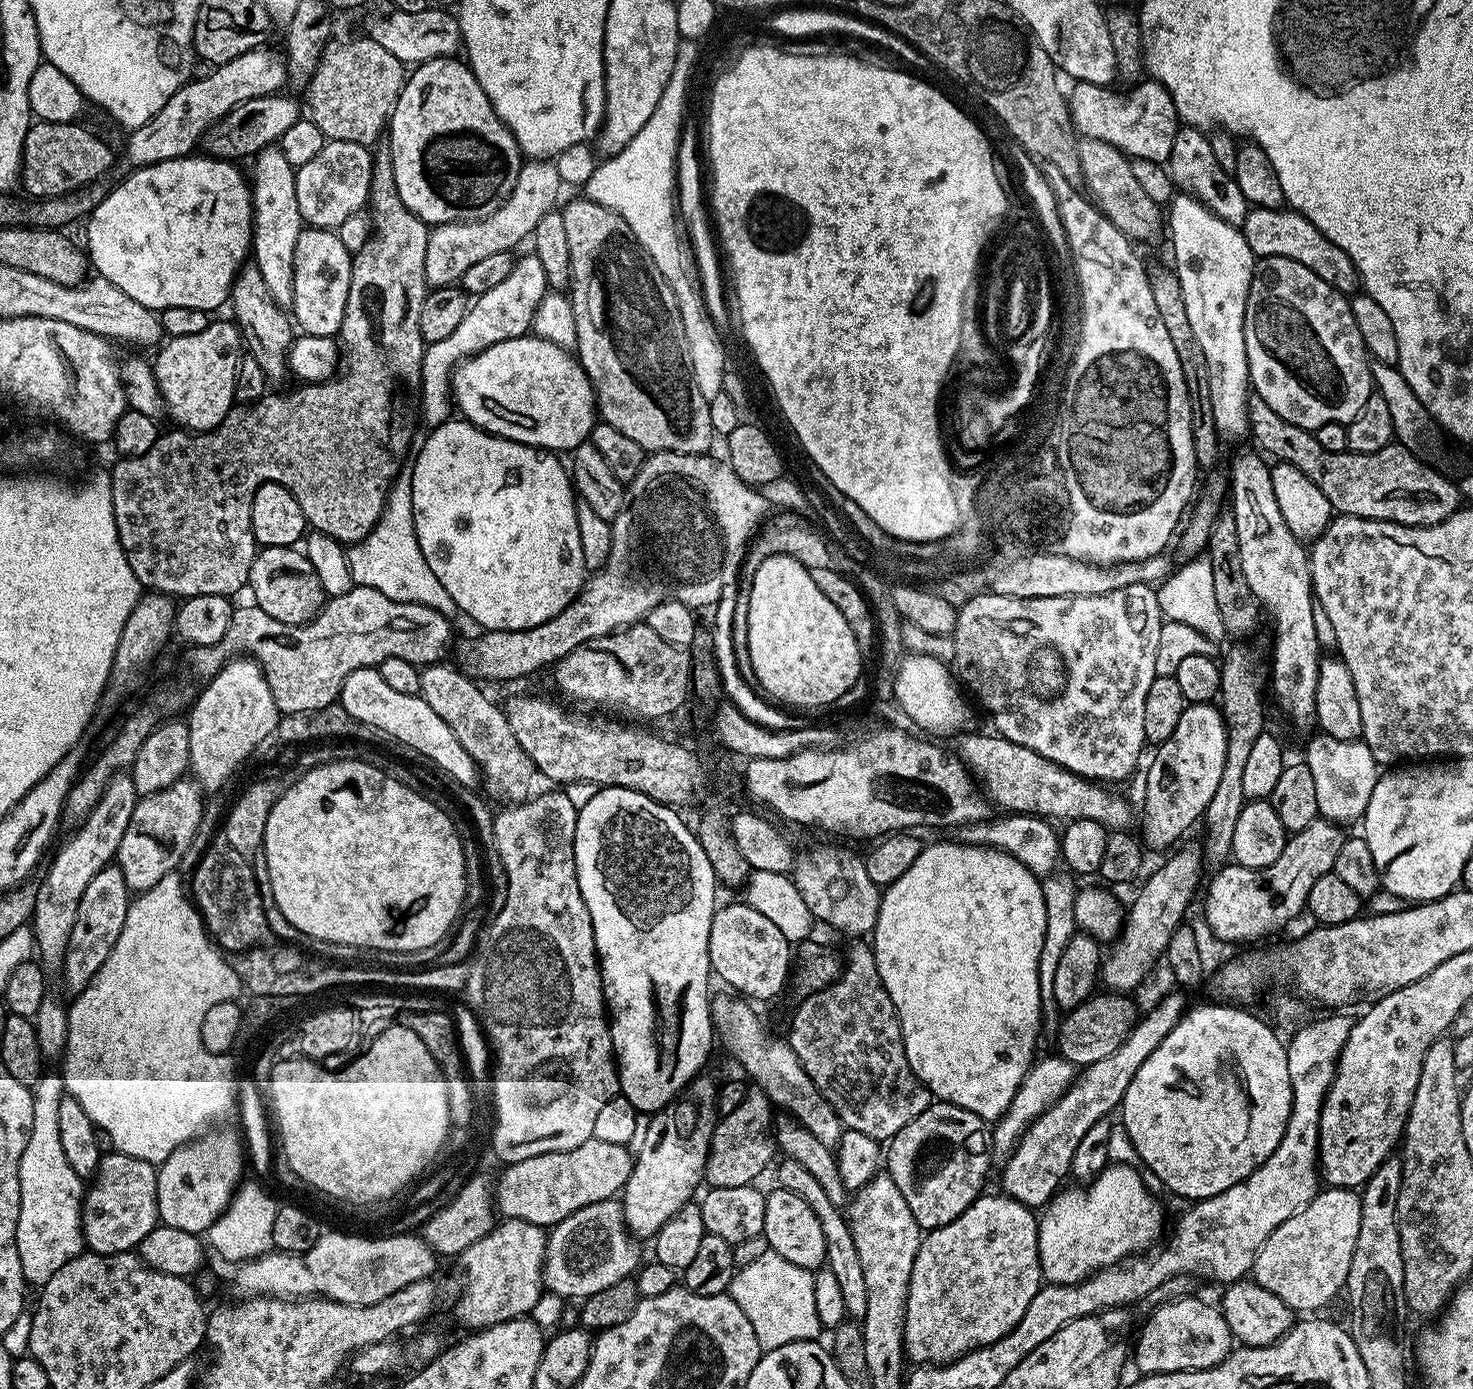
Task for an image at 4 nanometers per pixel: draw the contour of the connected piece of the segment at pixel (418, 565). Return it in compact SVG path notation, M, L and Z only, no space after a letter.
M403 469L388 491L387 502L375 526L366 539L347 549L349 570L354 586L370 586L395 601L430 606L439 612L450 614L456 603L447 593L426 562L418 546L413 514L413 486L411 469Z

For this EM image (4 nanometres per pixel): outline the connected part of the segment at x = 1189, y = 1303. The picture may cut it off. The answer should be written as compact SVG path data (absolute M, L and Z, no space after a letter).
M1189 1294L1151 1309L1148 1321L1136 1340L1137 1373L1191 1372L1197 1368L1213 1368L1232 1352L1234 1337L1223 1311Z

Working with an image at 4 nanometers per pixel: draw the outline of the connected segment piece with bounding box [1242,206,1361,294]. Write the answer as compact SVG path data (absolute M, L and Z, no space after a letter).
M1291 207L1252 208L1244 220L1242 231L1253 256L1257 258L1281 256L1294 262L1302 262L1302 266L1306 266L1306 270L1314 270L1314 274L1318 274L1322 282L1345 294L1355 293L1361 287L1360 276L1346 250L1334 246L1334 242L1330 242L1330 238L1326 238L1326 234L1322 234L1322 230L1314 226L1314 222L1310 222Z

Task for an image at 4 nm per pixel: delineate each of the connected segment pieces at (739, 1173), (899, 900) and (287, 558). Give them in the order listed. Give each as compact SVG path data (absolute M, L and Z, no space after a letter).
M749 1087L744 1093L741 1104L734 1110L730 1110L730 1114L717 1119L704 1167L704 1180L707 1187L755 1185L756 1179L767 1170L768 1163L770 1168L773 1163L772 1155L777 1155L777 1152L774 1135L774 1105L763 1088Z
M929 843L918 854L918 859L898 882L887 885L883 889L878 910L876 929L870 933L872 952L876 956L878 974L884 983L886 994L890 994L890 1002L894 1002L896 1016L900 1020L900 1029L906 1050L906 1062L910 1062L910 1070L926 1085L929 1093L937 1101L954 1106L962 1106L962 1110L970 1110L978 1114L978 1118L995 1122L1006 1114L1010 1102L1014 1102L1014 1094L1018 1094L1018 1086L1022 1086L1022 1078L1031 1070L1037 1059L1036 1039L1040 1036L1040 1008L1042 1001L1039 990L1039 959L1042 953L1043 935L1046 934L1046 905L1043 897L1041 877L1035 876L1018 858L993 848L983 848L977 844L931 844Z
M270 546L260 548L252 557L248 571L248 588L251 599L270 618L287 624L304 624L313 620L326 603L326 595L314 566L310 564L305 553L299 547Z

